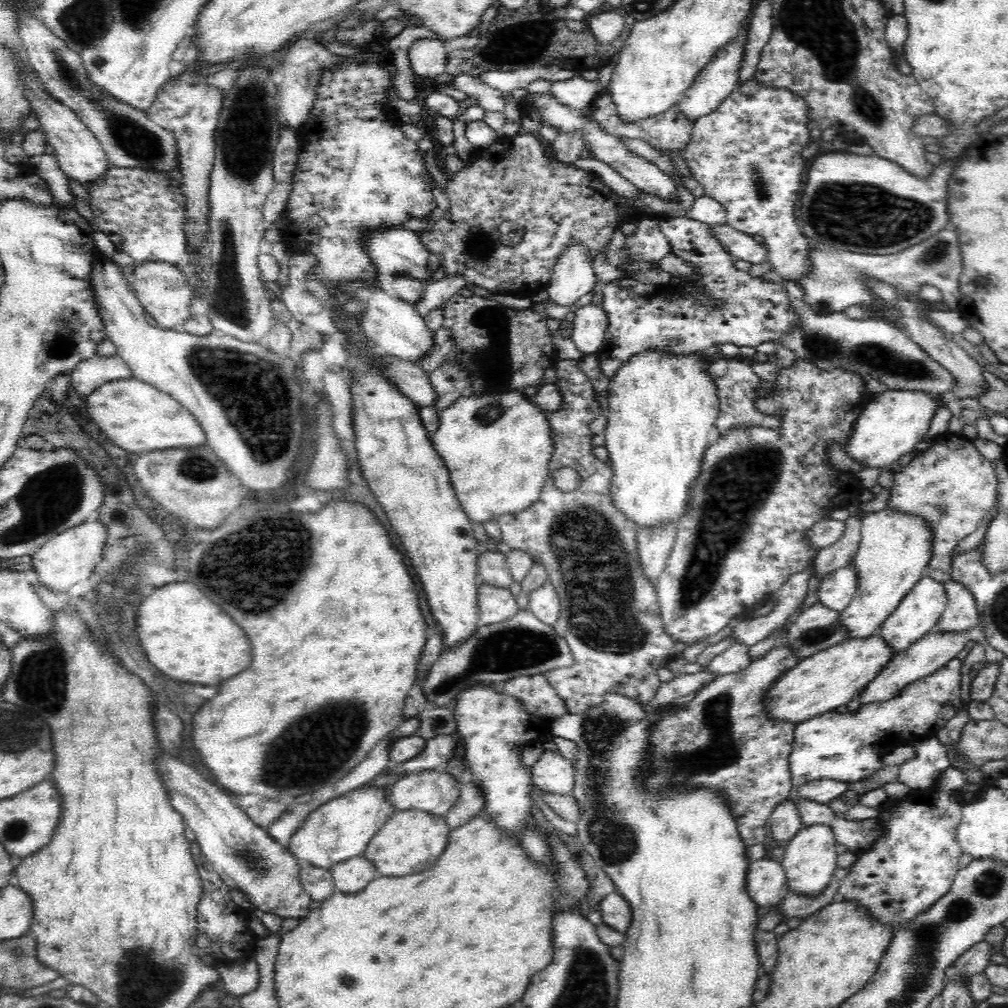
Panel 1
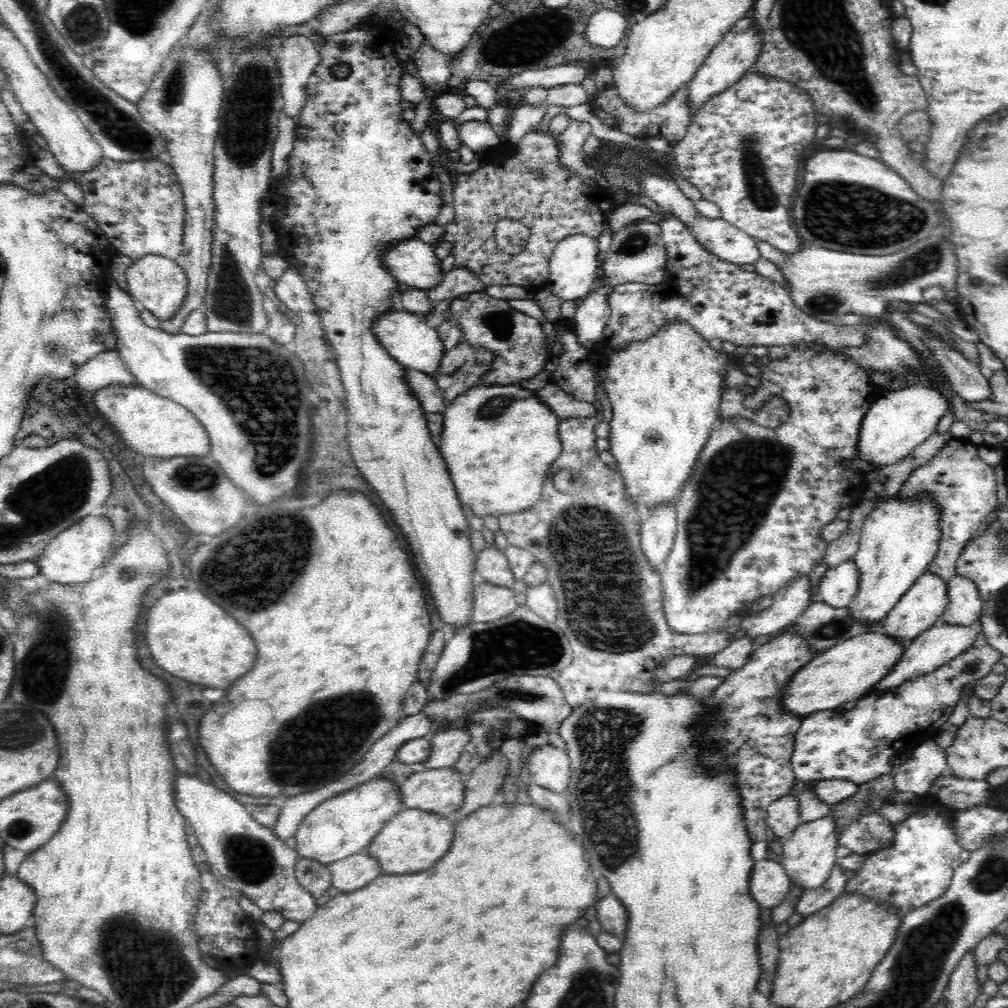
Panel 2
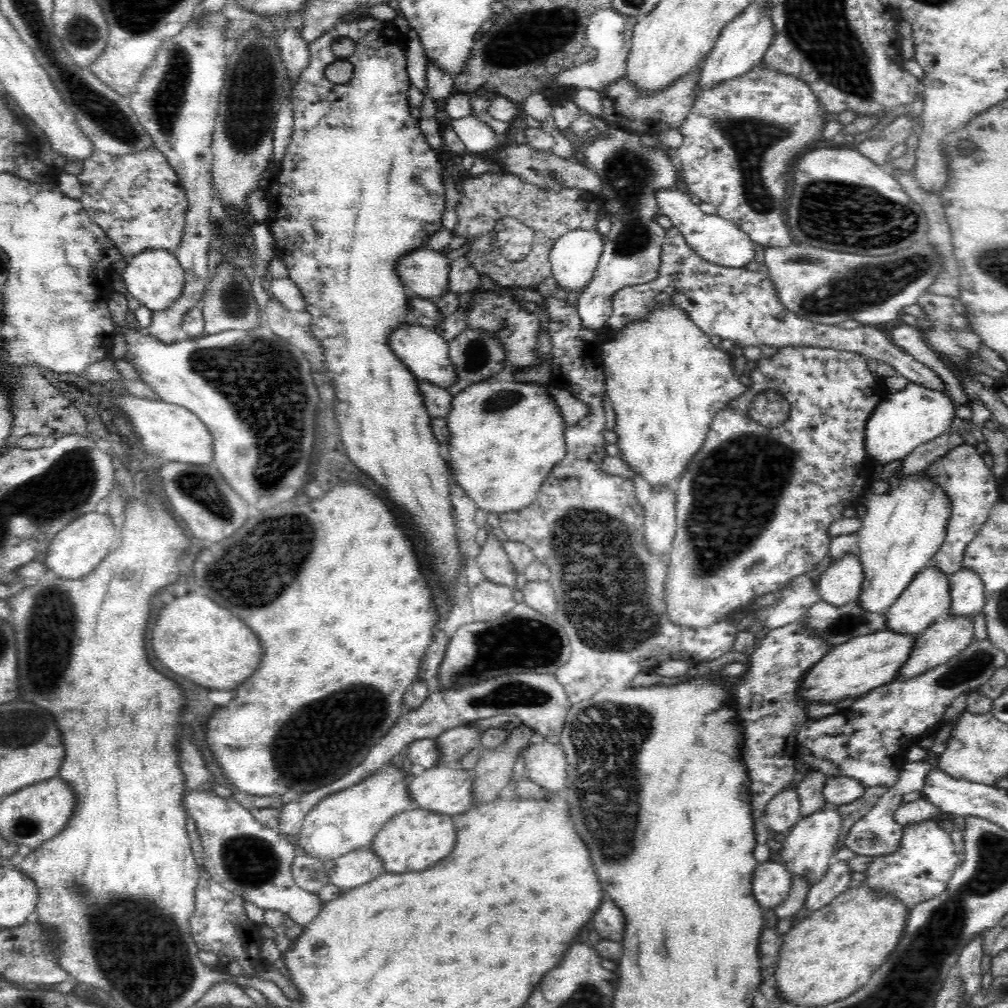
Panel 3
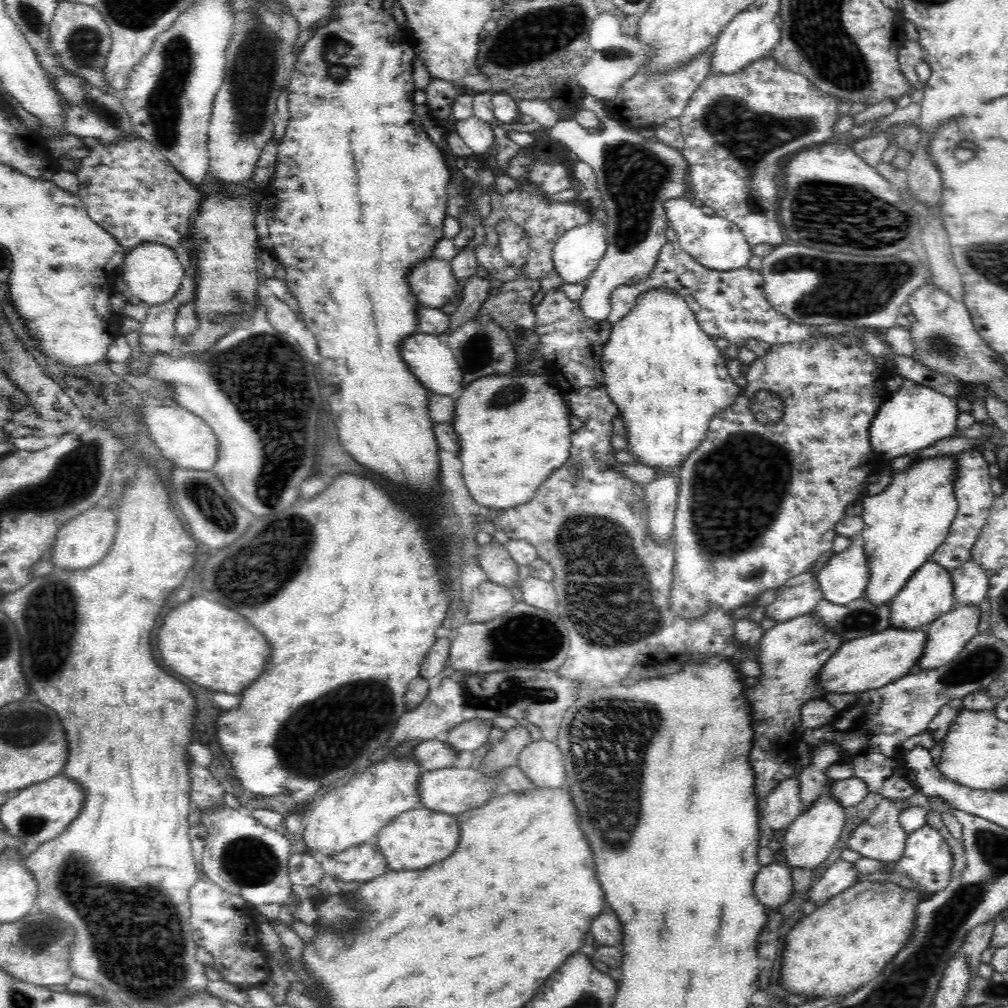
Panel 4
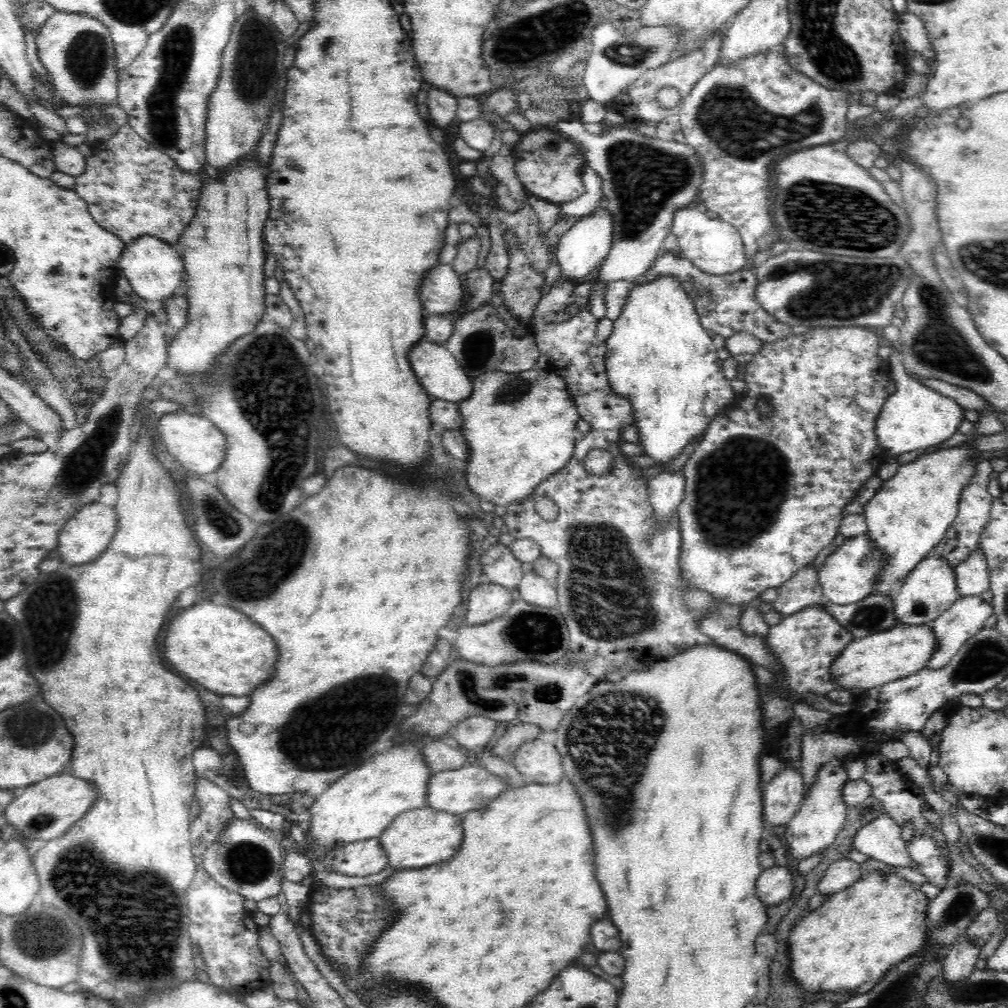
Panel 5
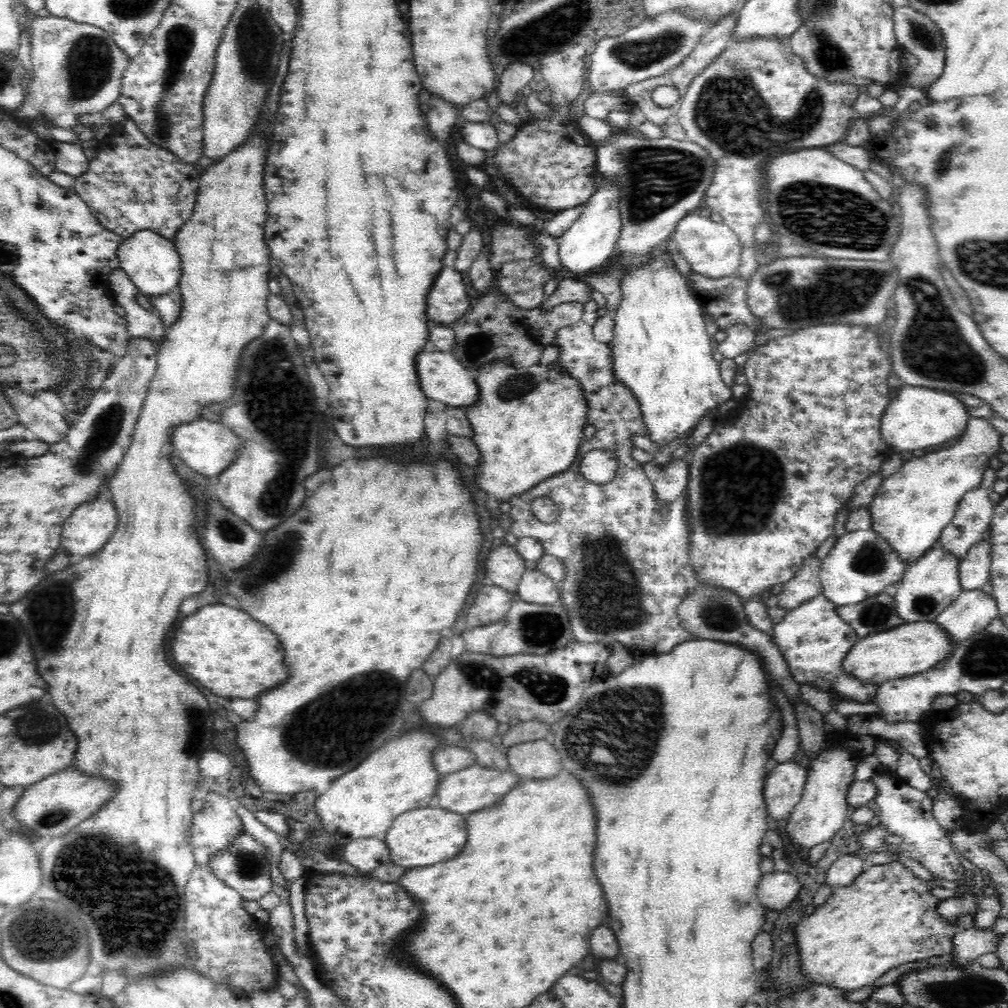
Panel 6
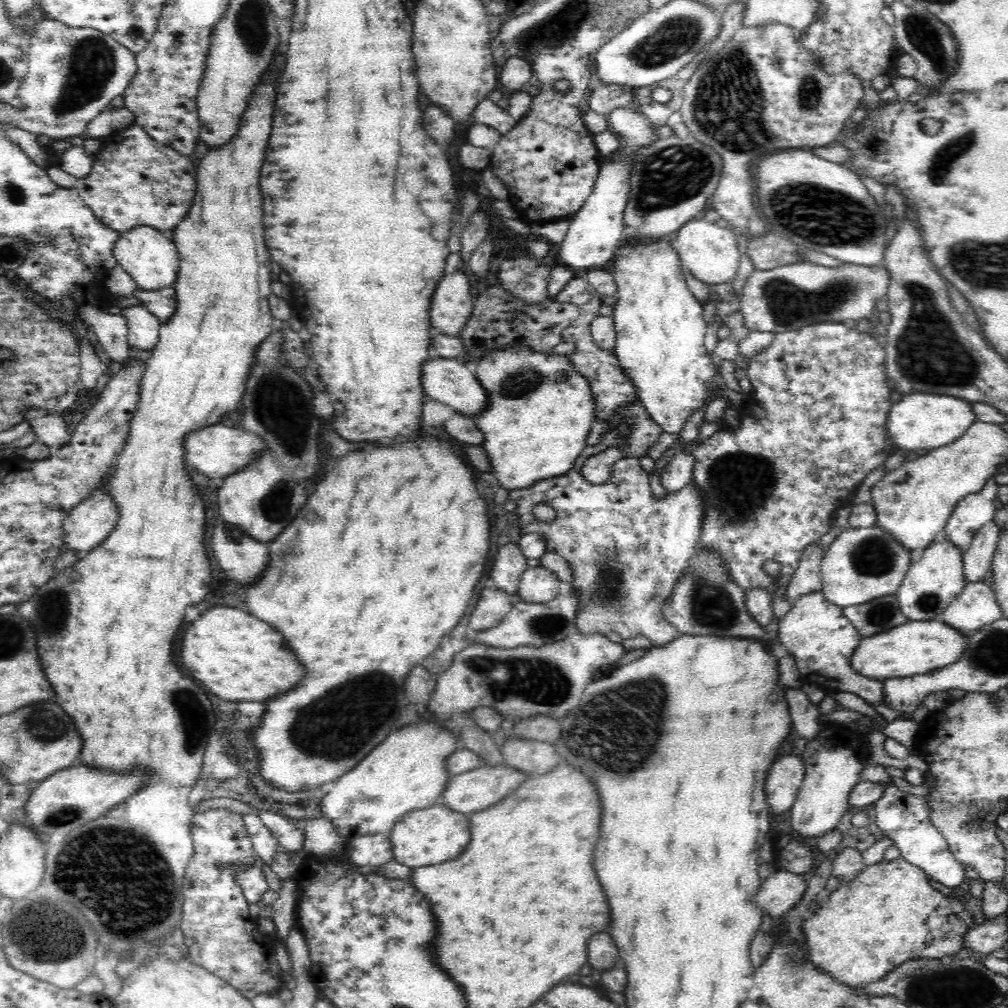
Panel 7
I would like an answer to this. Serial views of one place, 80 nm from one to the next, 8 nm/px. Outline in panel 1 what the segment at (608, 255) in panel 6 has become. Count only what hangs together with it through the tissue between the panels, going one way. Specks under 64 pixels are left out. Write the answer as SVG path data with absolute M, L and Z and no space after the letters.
M571 245L562 252L544 287L551 302L568 306L574 304L580 296L592 292L596 281L587 248L584 245Z

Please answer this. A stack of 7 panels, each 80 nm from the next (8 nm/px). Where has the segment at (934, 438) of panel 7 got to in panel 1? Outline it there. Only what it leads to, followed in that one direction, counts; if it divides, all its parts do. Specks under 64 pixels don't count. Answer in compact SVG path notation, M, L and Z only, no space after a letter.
M886 389L862 409L850 436L841 447L852 460L864 467L886 467L892 462L904 461L914 453L930 426L930 420L940 408L940 402L935 399L936 396L921 390Z

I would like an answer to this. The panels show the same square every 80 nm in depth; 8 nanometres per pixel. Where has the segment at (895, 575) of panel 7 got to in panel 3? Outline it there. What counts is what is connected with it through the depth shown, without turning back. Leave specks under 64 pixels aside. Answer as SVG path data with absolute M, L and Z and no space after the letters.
M858 553L846 554L819 576L817 587L822 601L843 605L858 600L864 571Z

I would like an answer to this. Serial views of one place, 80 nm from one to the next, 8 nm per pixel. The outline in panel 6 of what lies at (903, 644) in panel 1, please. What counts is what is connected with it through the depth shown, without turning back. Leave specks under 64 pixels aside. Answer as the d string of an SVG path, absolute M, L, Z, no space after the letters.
M938 546L928 550L914 563L911 563L900 580L895 596L898 614L908 622L932 622L958 598L963 588L959 577L960 558Z

